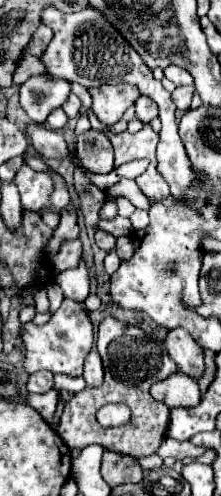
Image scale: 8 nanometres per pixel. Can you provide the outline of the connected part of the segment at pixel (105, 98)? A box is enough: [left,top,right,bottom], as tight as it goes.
[89,83,141,125]

